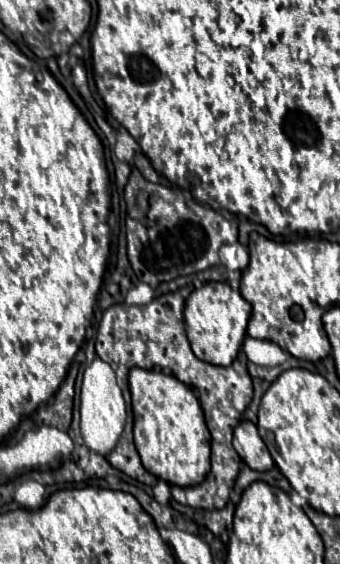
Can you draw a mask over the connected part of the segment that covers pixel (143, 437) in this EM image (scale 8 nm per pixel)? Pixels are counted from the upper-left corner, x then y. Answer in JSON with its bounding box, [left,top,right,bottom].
[130,368,210,486]

